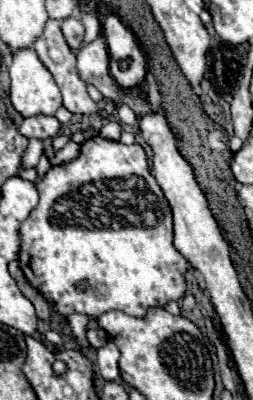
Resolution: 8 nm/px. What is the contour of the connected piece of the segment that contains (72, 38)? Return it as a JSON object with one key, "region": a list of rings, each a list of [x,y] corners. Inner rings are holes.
{"region":[[[70,17],[70,19],[64,19],[60,25],[62,25],[62,33],[64,33],[64,39],[70,45],[70,49],[78,51],[82,47],[82,39],[84,39],[84,25],[82,25],[82,21]]]}

